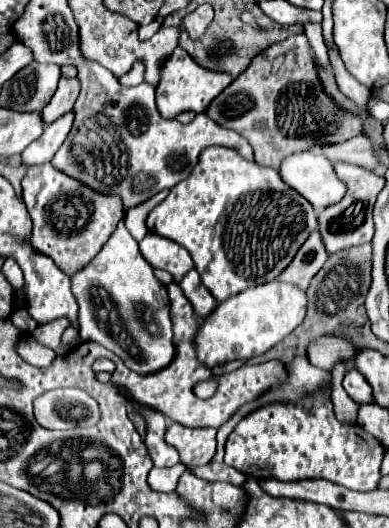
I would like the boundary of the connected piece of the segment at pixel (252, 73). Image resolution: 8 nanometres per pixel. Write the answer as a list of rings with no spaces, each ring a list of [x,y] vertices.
[[[295,34],[283,42],[277,42],[257,54],[249,68],[239,74],[211,104],[209,110],[205,110],[209,118],[213,118],[217,124],[235,130],[243,138],[249,140],[255,152],[255,162],[261,166],[279,168],[281,160],[293,152],[309,150],[317,144],[335,144],[349,140],[361,132],[361,116],[351,116],[347,112],[341,112],[339,106],[323,92],[321,82],[315,72],[315,62],[311,56],[311,46],[307,42],[305,34]]]

